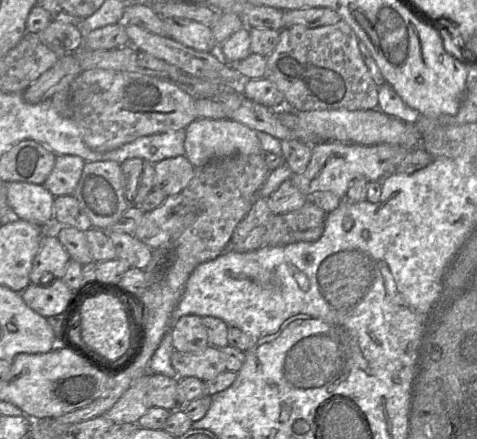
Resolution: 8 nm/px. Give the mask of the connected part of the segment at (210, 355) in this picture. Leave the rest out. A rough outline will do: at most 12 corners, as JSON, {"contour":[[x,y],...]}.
{"contour":[[173,350],[171,364],[178,378],[207,381],[226,371],[221,350]]}

